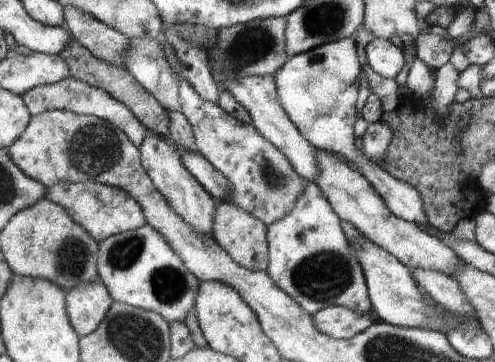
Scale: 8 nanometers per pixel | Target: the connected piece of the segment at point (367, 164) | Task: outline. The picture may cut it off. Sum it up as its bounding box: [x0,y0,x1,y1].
[275,36,431,225]

